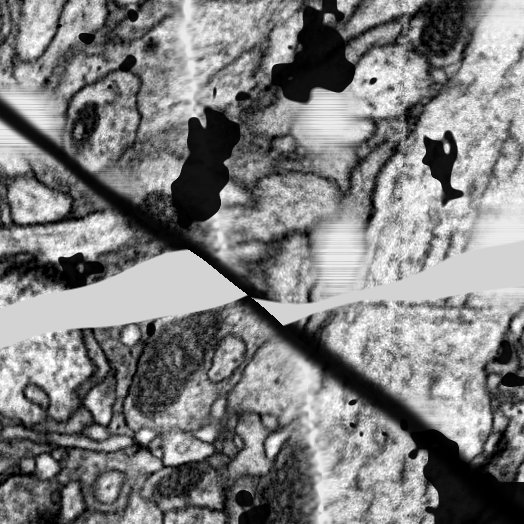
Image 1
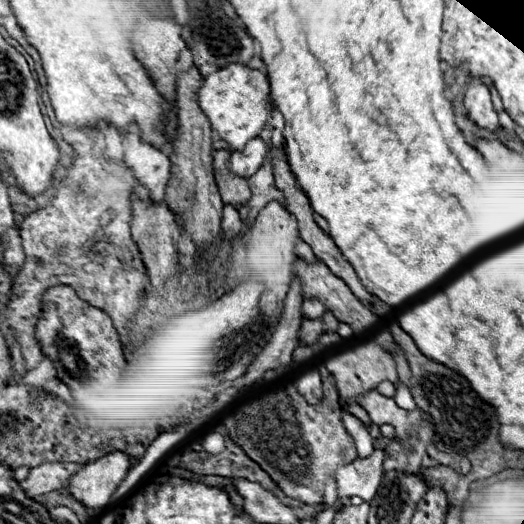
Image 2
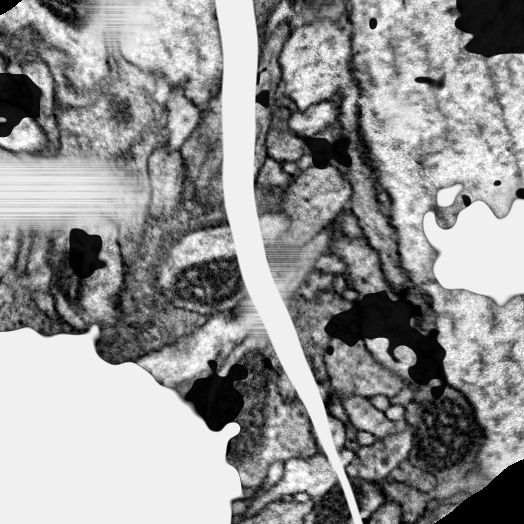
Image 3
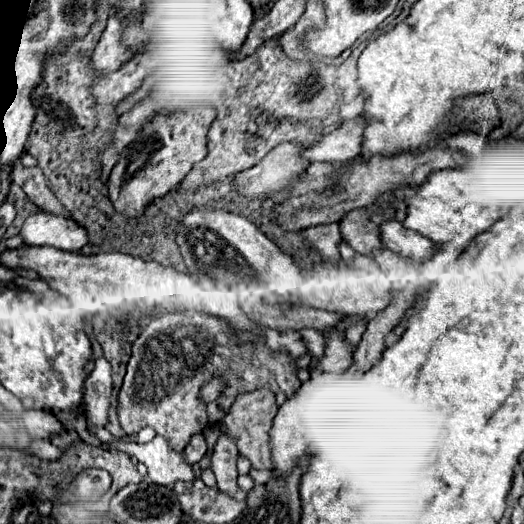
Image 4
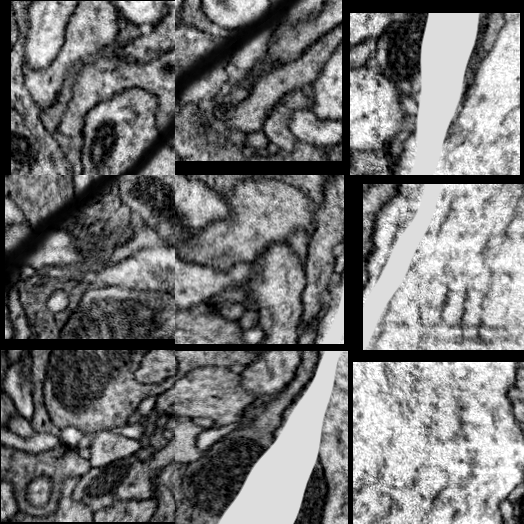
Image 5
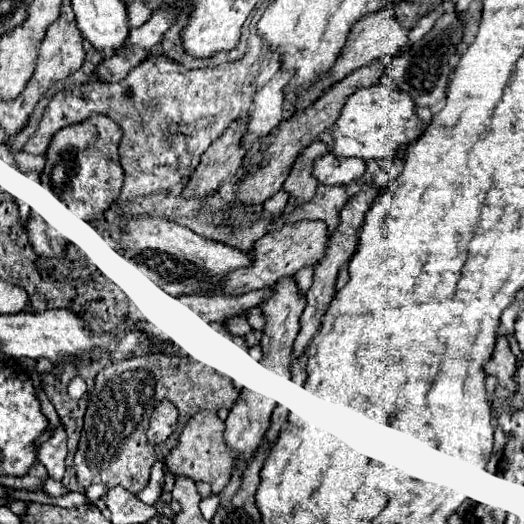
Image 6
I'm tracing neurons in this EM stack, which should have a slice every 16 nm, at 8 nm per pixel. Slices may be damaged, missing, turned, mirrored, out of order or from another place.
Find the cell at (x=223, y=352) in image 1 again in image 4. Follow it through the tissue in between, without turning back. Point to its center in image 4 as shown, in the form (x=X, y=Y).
(x=214, y=388)

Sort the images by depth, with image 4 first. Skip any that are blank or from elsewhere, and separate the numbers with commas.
4, 3, 2, 6, 1, 5

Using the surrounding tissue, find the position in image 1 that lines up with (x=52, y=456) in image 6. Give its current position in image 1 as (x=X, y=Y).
(x=100, y=402)

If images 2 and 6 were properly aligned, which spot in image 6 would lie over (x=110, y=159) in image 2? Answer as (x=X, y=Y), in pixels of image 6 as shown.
(x=253, y=83)

